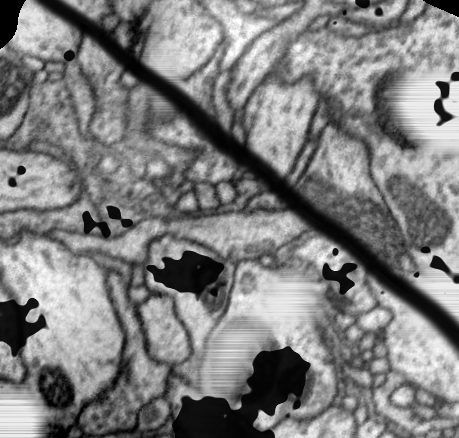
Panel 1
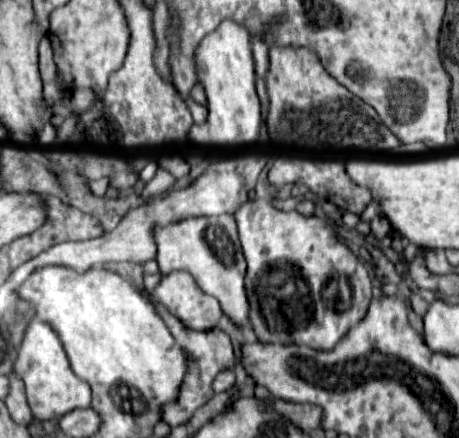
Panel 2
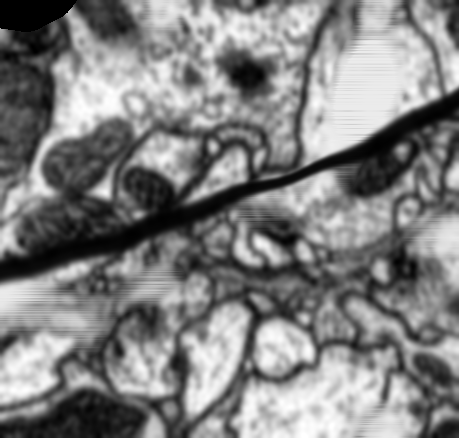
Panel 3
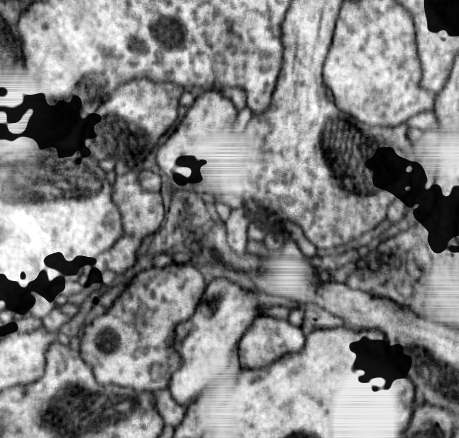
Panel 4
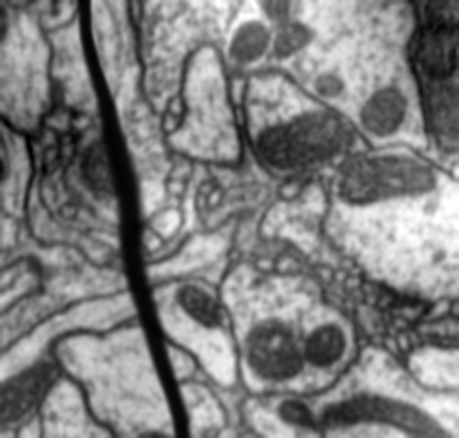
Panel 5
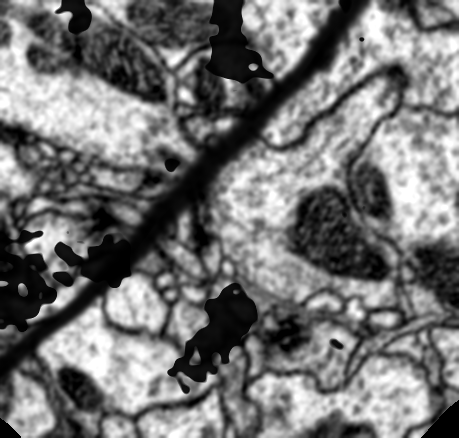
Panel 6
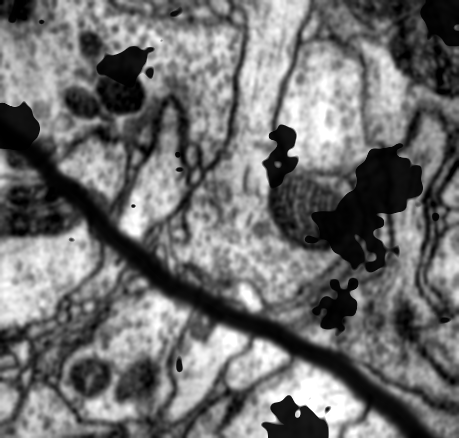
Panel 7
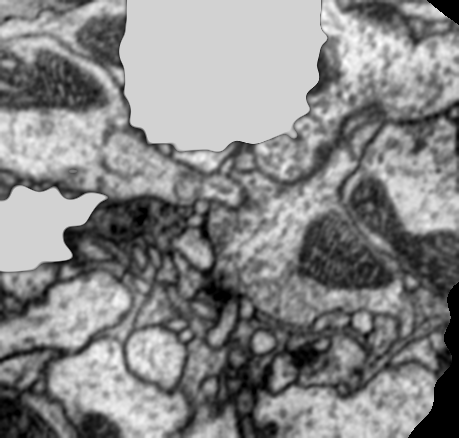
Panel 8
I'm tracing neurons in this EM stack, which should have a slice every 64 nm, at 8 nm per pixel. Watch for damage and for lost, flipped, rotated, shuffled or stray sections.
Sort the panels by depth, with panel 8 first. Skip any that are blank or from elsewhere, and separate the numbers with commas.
8, 6, 3, 4, 7, 5, 2, 1

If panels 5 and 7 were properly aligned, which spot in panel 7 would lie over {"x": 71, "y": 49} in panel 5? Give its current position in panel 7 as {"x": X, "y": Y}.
{"x": 332, "y": 87}

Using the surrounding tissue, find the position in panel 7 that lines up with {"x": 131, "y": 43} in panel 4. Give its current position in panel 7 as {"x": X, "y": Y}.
{"x": 81, "y": 108}

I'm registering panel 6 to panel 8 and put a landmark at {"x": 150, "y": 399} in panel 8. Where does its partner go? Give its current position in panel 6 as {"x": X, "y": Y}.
{"x": 128, "y": 360}

